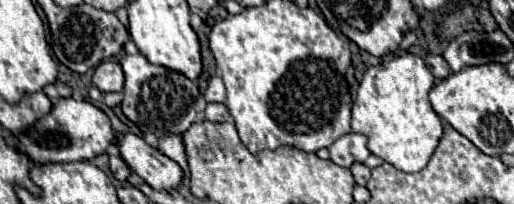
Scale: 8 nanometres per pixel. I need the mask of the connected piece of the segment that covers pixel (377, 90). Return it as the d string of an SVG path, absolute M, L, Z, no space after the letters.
M402 54L390 62L370 66L364 72L356 100L352 104L352 132L368 138L368 150L402 172L420 172L442 136L440 116L434 112L428 92L434 76L416 54Z

